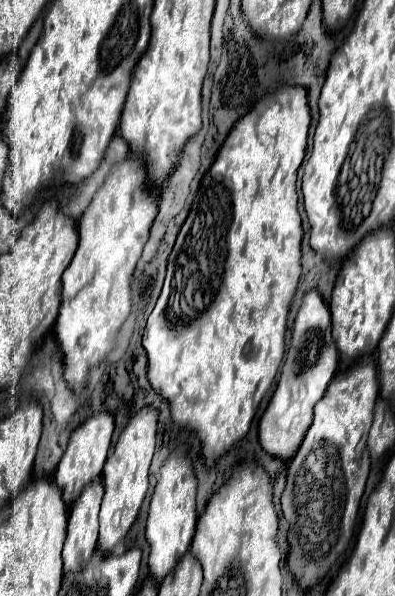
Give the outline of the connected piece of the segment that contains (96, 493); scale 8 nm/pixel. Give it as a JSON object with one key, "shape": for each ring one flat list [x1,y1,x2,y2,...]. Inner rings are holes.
{"shape":[[95,478,71,506,67,540,63,548,63,570,65,574,79,572,91,558,97,546,97,514,103,498,103,482]]}

